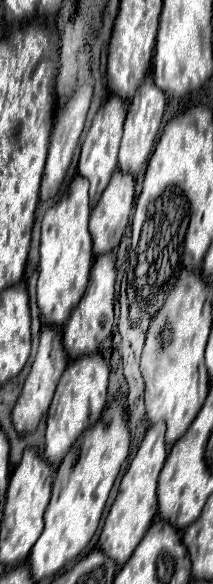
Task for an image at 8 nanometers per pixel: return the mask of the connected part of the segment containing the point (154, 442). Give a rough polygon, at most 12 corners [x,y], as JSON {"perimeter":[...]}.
{"perimeter":[[152,424],[120,482],[100,548],[126,564],[156,518],[166,462]]}

